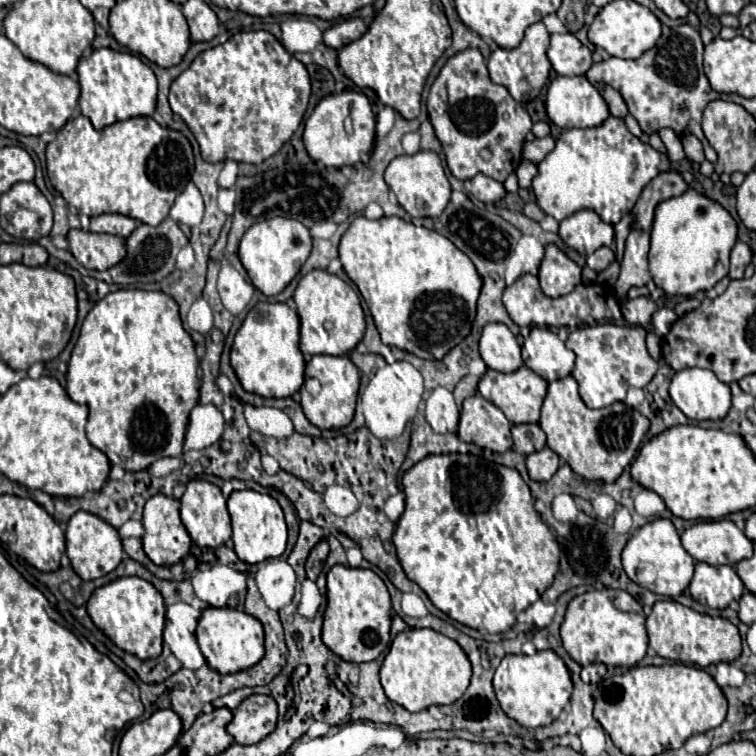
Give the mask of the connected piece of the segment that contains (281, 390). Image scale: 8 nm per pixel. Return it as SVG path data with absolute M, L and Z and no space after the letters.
M256 303L236 333L230 353L230 363L242 387L248 393L256 393L260 397L292 397L302 387L306 369L298 341L300 317L294 309L290 309L286 303Z

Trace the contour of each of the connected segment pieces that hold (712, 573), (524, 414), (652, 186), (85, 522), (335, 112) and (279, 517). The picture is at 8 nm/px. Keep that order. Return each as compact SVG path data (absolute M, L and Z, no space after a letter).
M696 563L696 573L688 589L698 603L712 609L726 609L732 601L742 597L744 583L730 565L714 567L708 563Z
M524 365L514 373L500 373L500 371L488 369L488 373L480 379L478 393L486 401L500 407L504 411L506 419L516 425L516 423L538 423L540 421L540 407L546 397L546 387L548 387L546 379L542 379L540 375L536 375L532 369L528 369Z
M666 171L660 173L656 179L652 179L652 183L648 183L648 187L642 191L634 213L636 213L636 221L634 221L634 229L644 229L650 231L652 223L654 223L654 211L656 207L672 197L682 195L688 189L686 181L680 177L680 173L676 171Z
M78 511L70 517L66 527L66 555L82 581L92 581L114 571L122 559L122 553L122 541L114 527L108 527L108 523L96 519L96 515L88 515L86 511Z
M344 90L334 94L332 93L330 95L326 95L326 97L324 97L324 99L322 99L322 101L320 101L320 103L318 103L316 107L314 107L312 115L310 115L310 117L306 119L306 123L304 123L304 137L302 137L302 139L304 139L304 147L306 147L308 155L310 155L310 157L312 157L314 161L322 161L322 163L324 163L326 167L336 167L336 169L340 169L340 167L344 167L344 165L356 165L358 161L362 161L362 155L366 155L366 153L370 153L370 151L372 151L372 147L374 147L374 141L376 141L376 139L374 139L374 133L364 133L364 131L362 131L360 135L348 135L348 133L346 133L346 129L344 129L344 119L348 117L348 113L350 113L350 109L352 109L352 101L356 103L356 93L362 93L362 92L357 92L353 90Z
M252 489L232 491L232 495L228 497L228 513L232 517L232 529L234 529L234 535L232 535L234 551L240 561L254 565L270 557L280 557L284 553L286 523L284 523L282 507L276 503L276 499Z

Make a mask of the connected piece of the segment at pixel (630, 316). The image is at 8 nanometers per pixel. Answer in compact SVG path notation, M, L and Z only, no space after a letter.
M638 297L638 299L628 299L626 303L620 305L622 317L632 323L632 325L648 325L648 319L652 317L652 311L656 311L656 305L648 297Z

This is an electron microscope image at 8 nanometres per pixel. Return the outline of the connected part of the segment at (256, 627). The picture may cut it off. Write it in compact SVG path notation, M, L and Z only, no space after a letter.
M230 607L204 609L200 615L200 621L198 621L196 639L198 639L200 651L206 657L208 665L222 675L250 669L264 657L264 627L262 627L262 623L252 615L248 615L244 611L230 609Z

